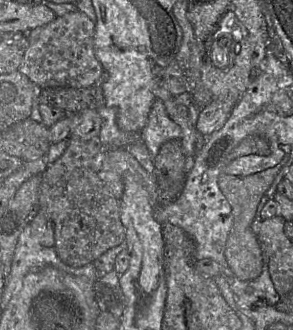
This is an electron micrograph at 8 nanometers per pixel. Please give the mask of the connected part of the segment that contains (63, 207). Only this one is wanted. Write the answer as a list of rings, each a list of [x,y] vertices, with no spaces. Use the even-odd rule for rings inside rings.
[[[99,138],[83,140],[67,139],[67,148],[61,157],[49,164],[41,174],[38,211],[45,212],[54,225],[54,249],[59,258],[71,267],[81,267],[94,261],[110,248],[125,241],[125,228],[120,219],[120,204],[113,196],[106,196],[101,190],[98,176],[103,164],[104,147]]]

